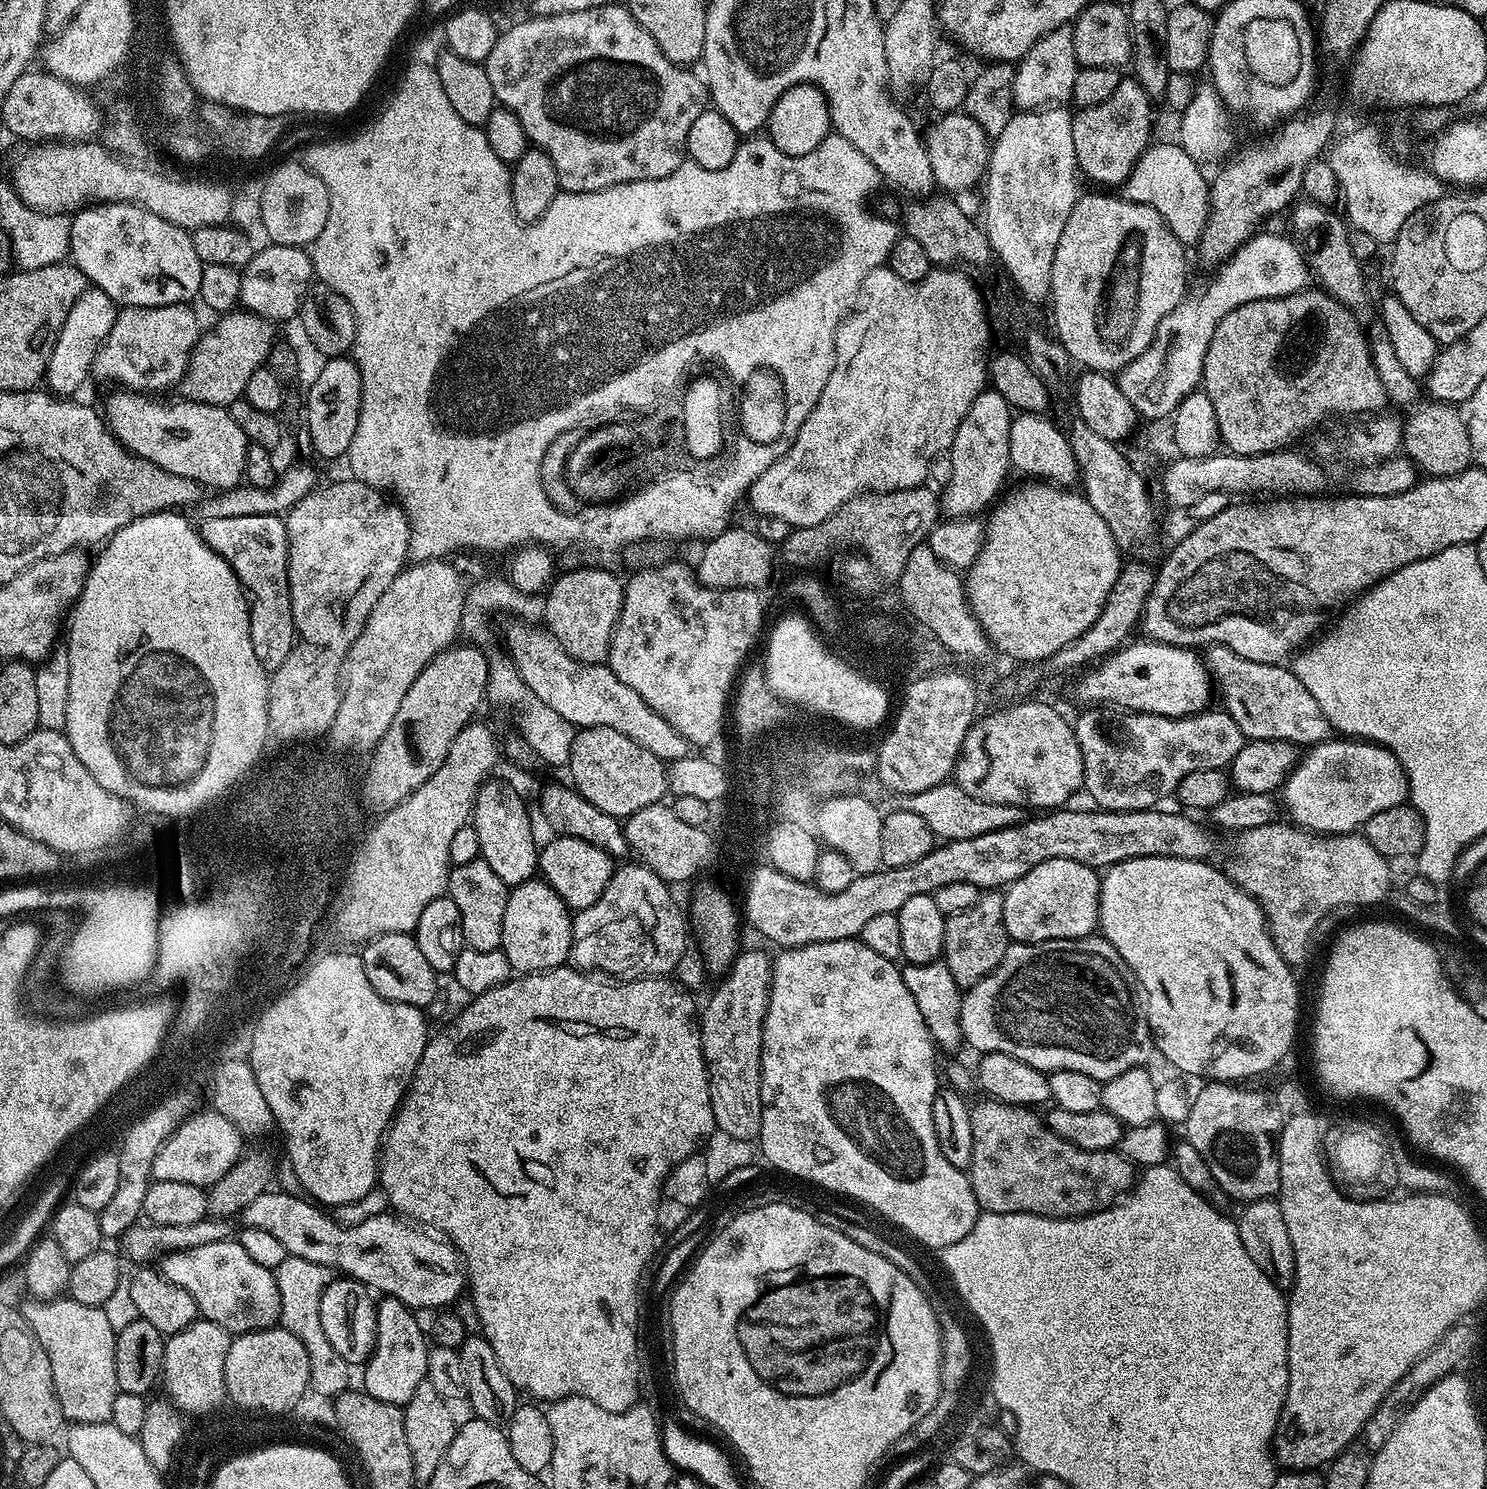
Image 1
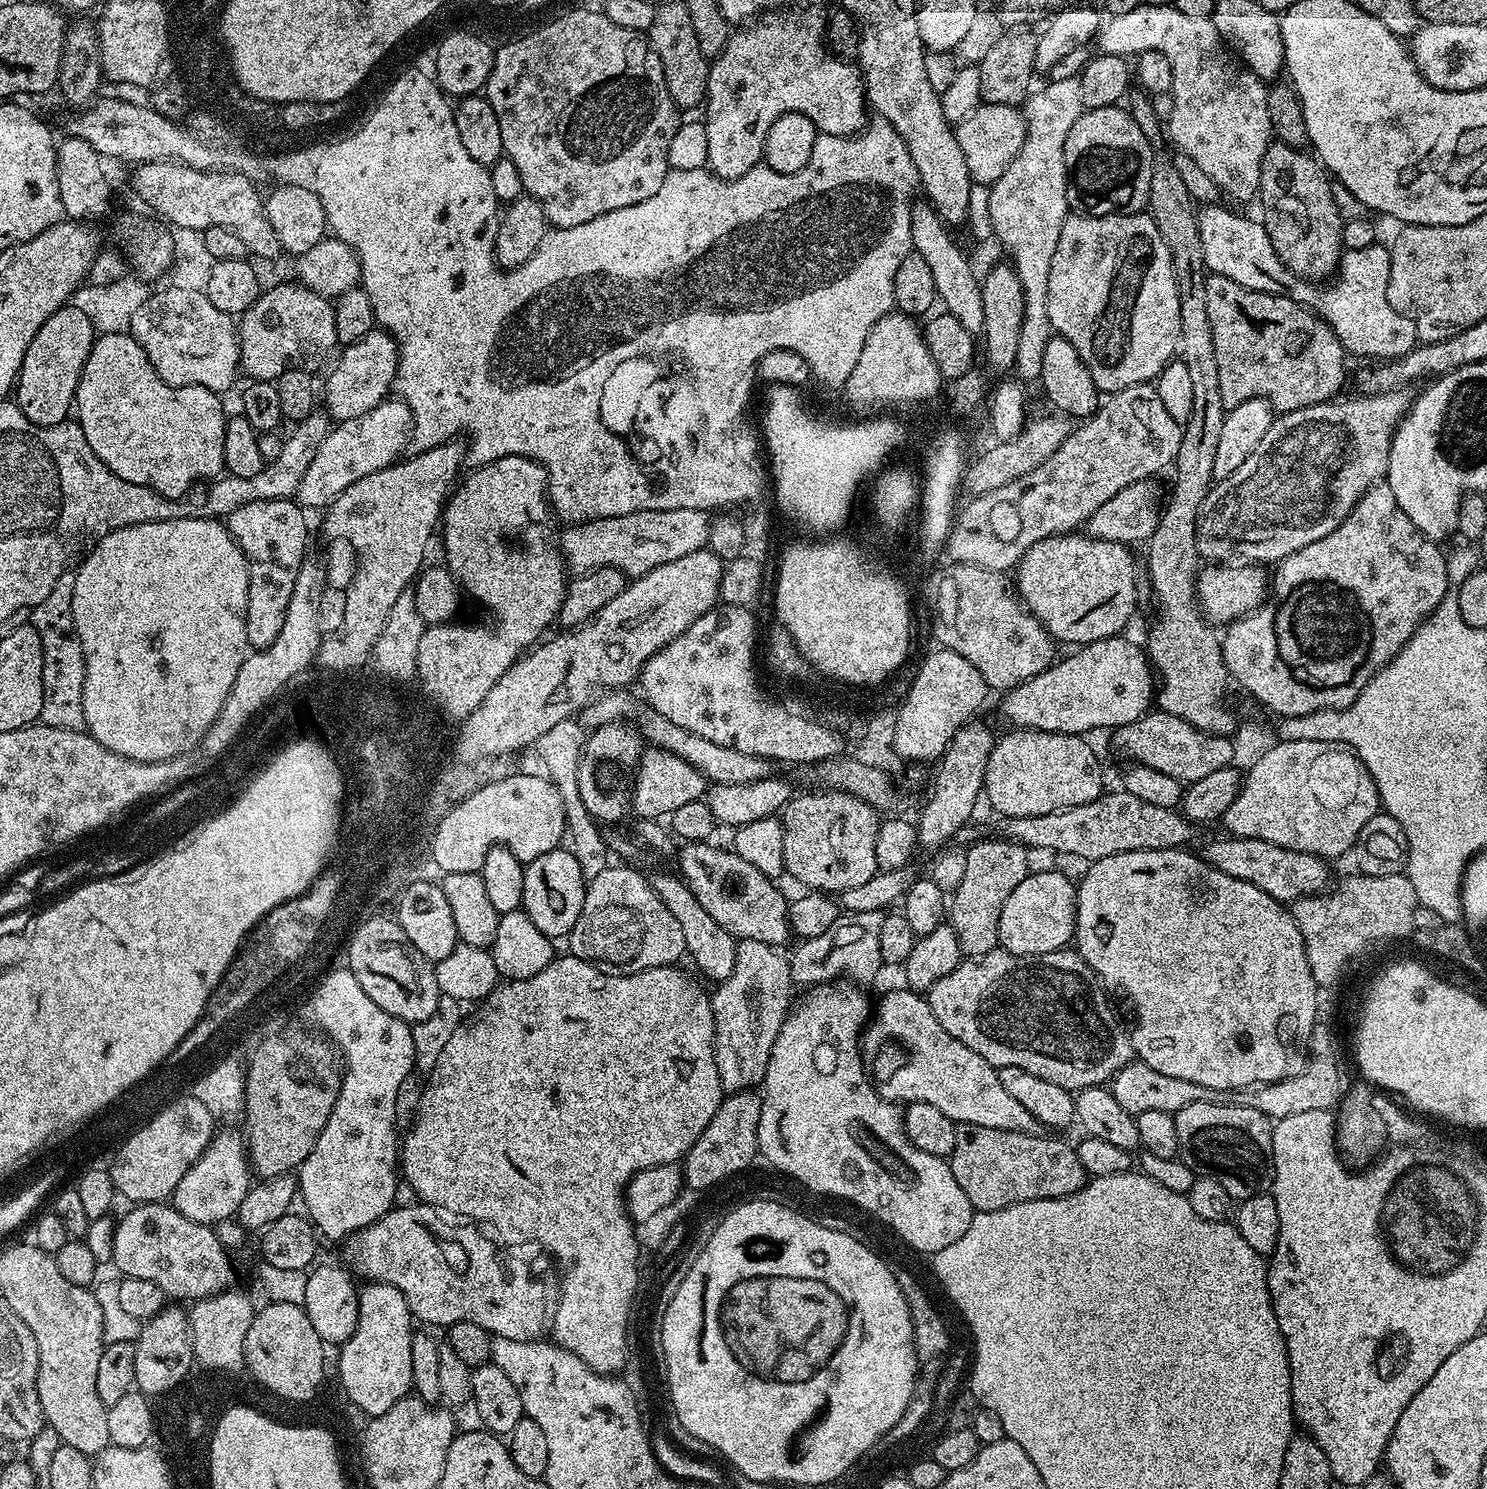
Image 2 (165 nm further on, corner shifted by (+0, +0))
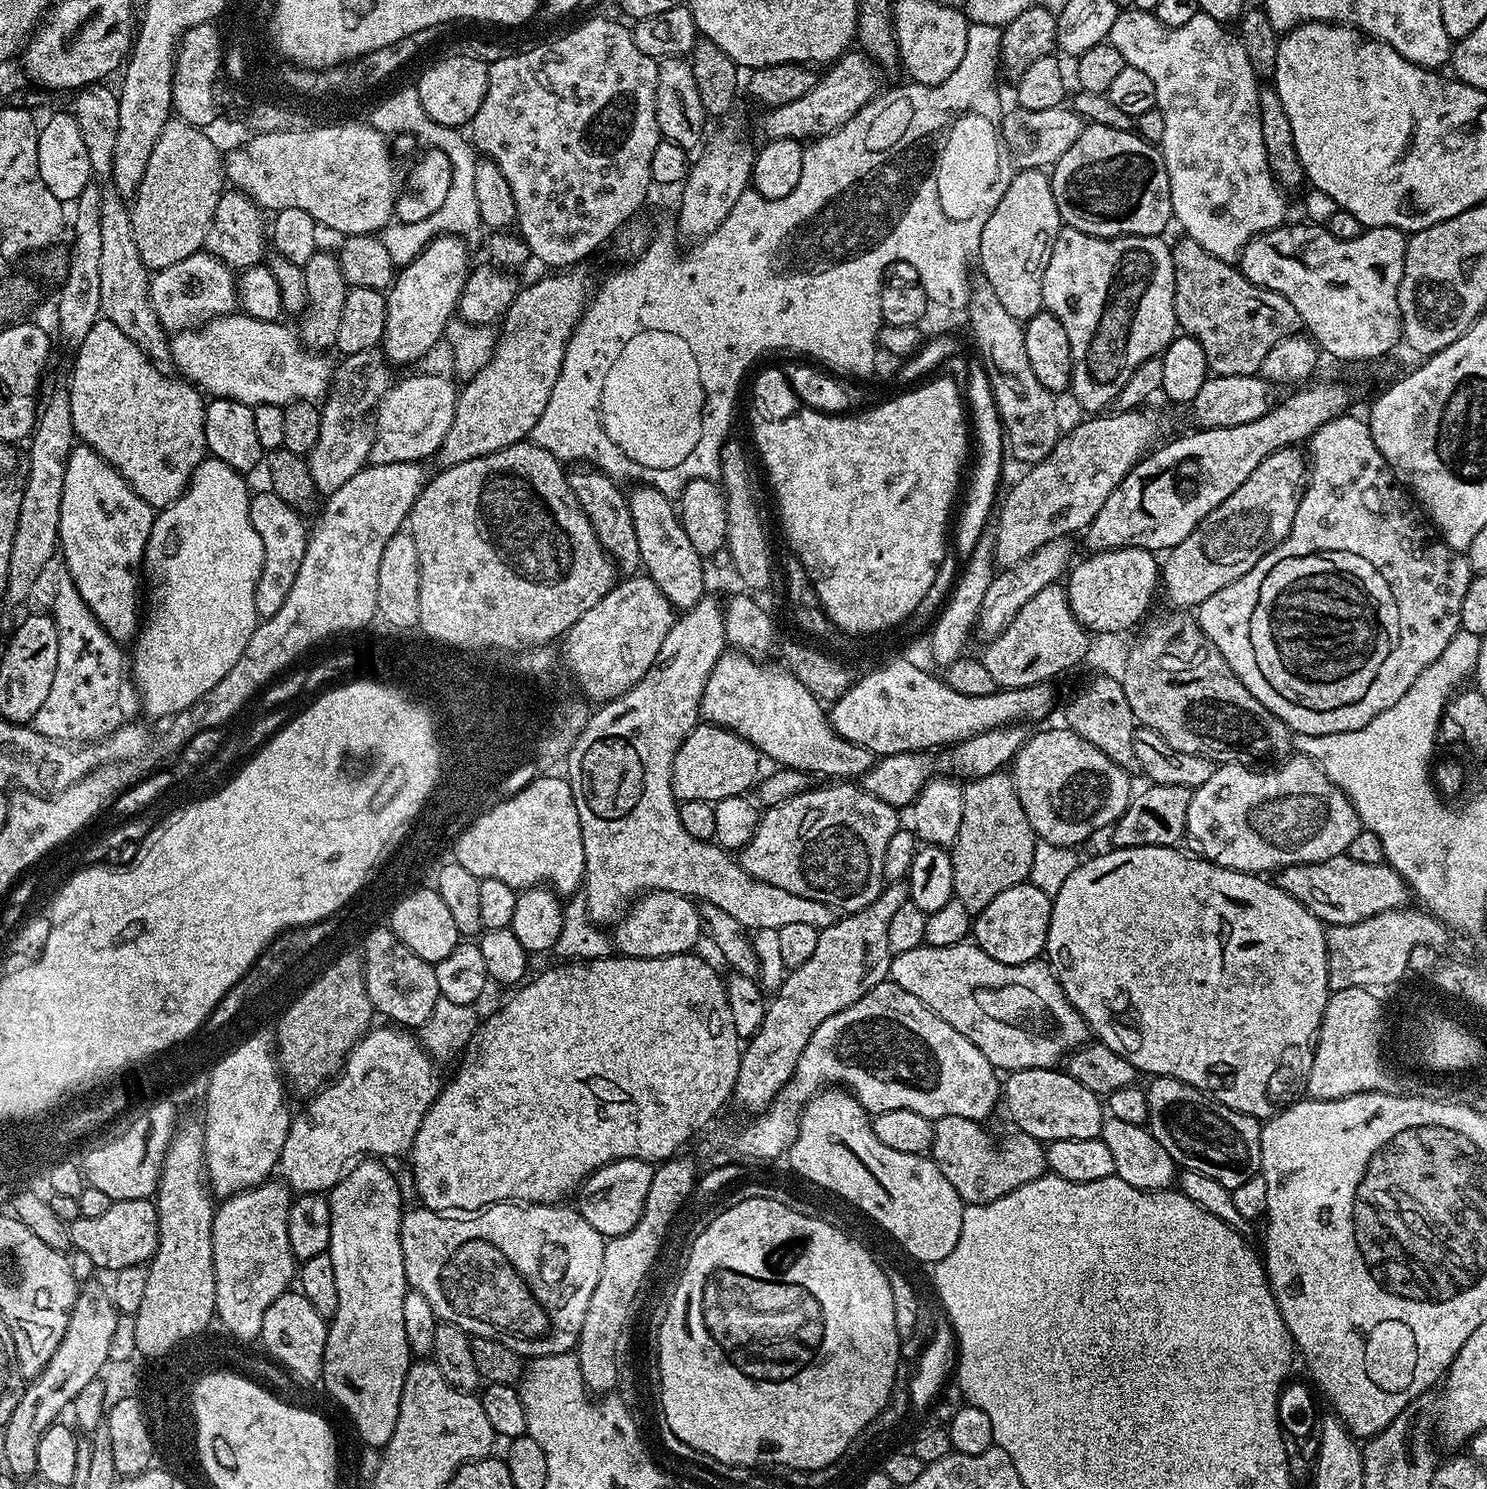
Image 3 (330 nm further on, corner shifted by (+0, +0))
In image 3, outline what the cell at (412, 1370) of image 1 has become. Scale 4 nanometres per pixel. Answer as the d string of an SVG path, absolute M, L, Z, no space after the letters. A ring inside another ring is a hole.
M376 1158L361 1159L355 1166L349 1167L332 1191L327 1193L330 1206L330 1246L327 1253L330 1262L334 1262L338 1310L330 1318L328 1326L324 1369L328 1371L328 1385L334 1398L344 1400L344 1405L352 1408L352 1416L360 1420L364 1436L372 1440L368 1447L377 1450L383 1449L390 1442L390 1434L394 1434L402 1386L410 1363L406 1325L402 1323L402 1298L410 1290L400 1241L400 1223L406 1201L400 1197L393 1169L384 1164L387 1163Z

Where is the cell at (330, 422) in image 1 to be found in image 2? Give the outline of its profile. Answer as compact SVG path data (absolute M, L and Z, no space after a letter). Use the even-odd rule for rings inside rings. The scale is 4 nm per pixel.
M387 330L370 331L353 344L347 345L343 351L337 358L324 388L322 384L322 404L325 404L323 407L327 415L336 422L358 418L366 414L366 410L374 410L374 406L389 399L396 383L400 357L396 339Z

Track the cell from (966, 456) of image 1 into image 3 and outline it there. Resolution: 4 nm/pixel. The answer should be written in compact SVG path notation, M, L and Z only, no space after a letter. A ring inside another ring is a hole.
M1026 168L1013 175L1002 202L992 208L986 226L982 226L978 264L980 260L983 283L993 288L1003 309L1019 322L1027 322L1044 308L1042 278L1061 227L1052 181L1049 173L1039 168Z

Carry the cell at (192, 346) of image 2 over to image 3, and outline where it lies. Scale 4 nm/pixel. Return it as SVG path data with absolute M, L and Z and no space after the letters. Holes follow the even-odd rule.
M229 314L227 316L213 316L207 322L201 323L199 326L193 326L184 329L183 332L177 332L171 337L170 345L172 347L172 357L176 363L176 372L179 373L185 381L191 382L197 389L203 390L209 397L212 398L230 398L237 400L243 404L291 404L293 400L310 400L320 402L327 397L332 383L332 374L334 371L333 361L328 361L327 355L321 354L316 350L309 350L300 342L299 335L295 331L292 332L284 325L284 322L275 320L259 320L253 316L245 316L243 314Z

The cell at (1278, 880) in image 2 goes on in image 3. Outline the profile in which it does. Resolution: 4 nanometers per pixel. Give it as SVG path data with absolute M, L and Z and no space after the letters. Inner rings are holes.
M1347 854L1326 858L1326 862L1286 866L1275 873L1274 882L1282 890L1286 890L1290 898L1302 902L1306 910L1313 912L1328 926L1362 922L1366 918L1374 918L1374 914L1405 907L1410 900L1408 884L1387 862L1354 862L1354 858Z

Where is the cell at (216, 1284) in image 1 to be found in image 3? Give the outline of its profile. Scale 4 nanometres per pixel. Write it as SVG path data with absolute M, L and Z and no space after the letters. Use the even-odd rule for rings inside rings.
M151 1199L113 1200L102 1218L81 1218L68 1225L68 1238L73 1249L88 1259L93 1269L109 1268L109 1273L121 1272L126 1266L147 1265L156 1253L160 1227L156 1205Z

